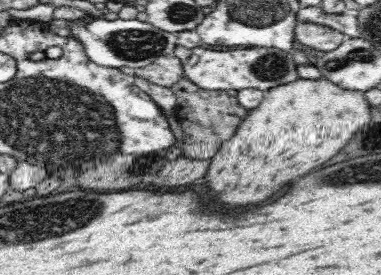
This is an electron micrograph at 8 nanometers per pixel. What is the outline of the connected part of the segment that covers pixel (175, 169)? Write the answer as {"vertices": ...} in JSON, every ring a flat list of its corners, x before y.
{"vertices":[[181,155,173,161,167,162,153,182,155,188,179,188,201,180,209,168,209,158,197,159]]}

